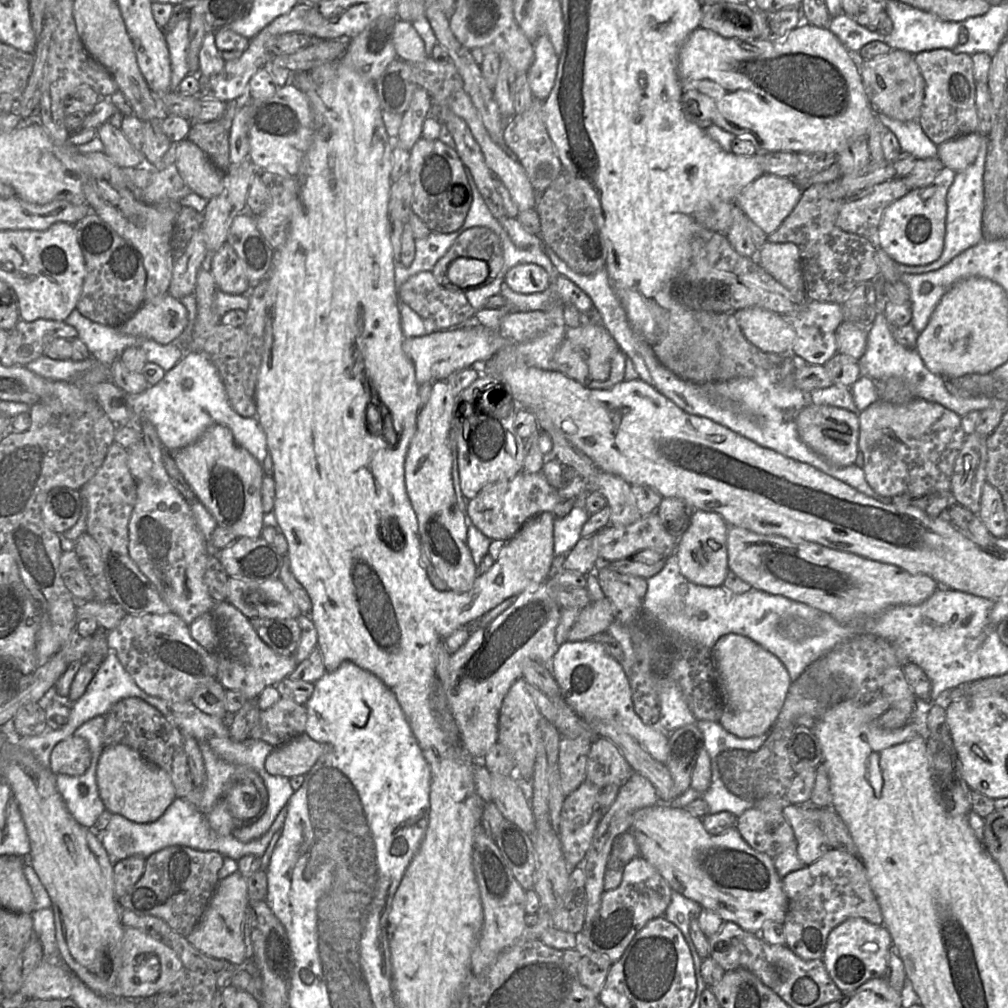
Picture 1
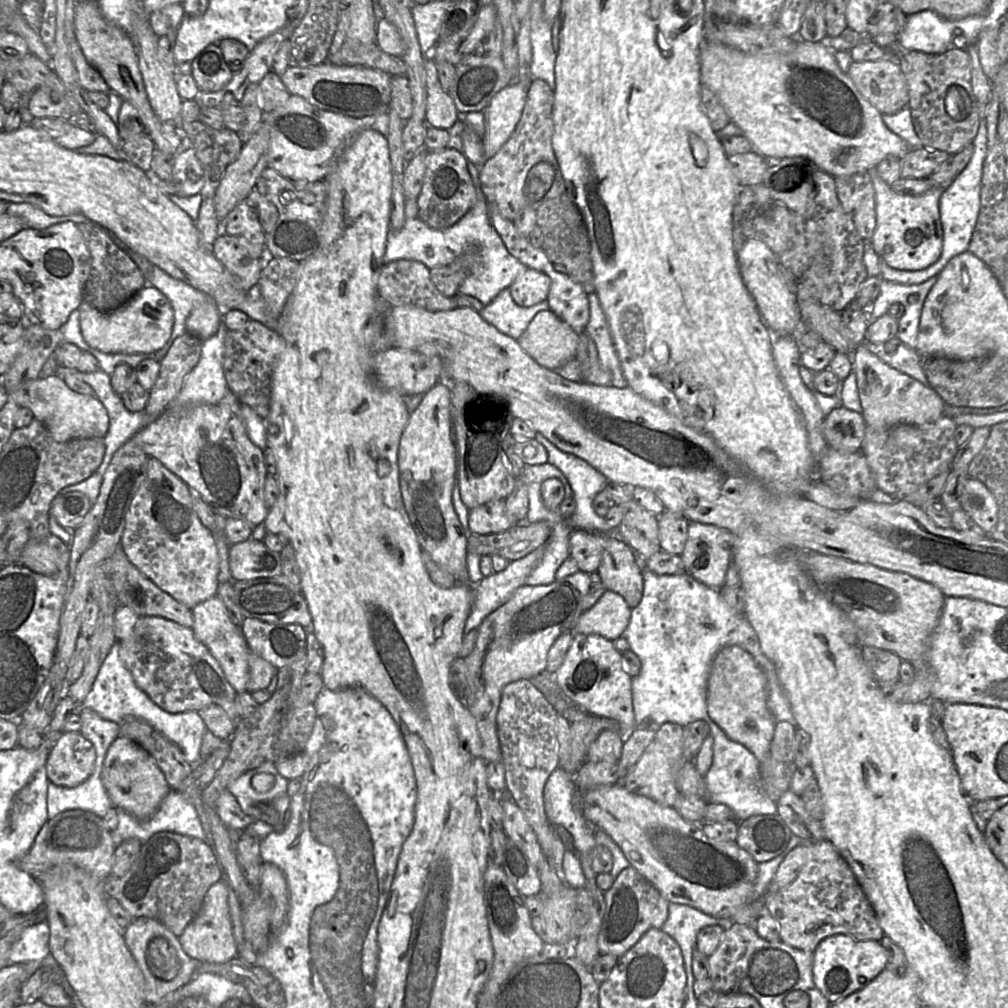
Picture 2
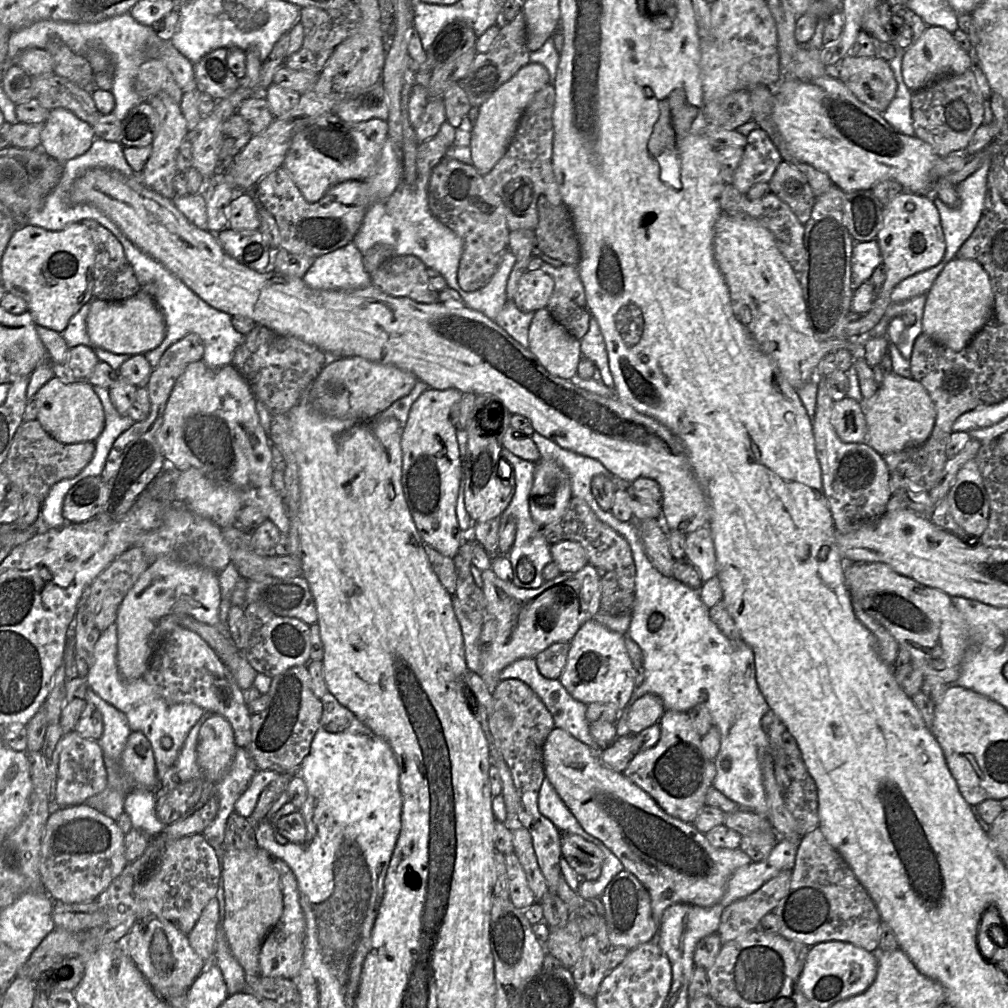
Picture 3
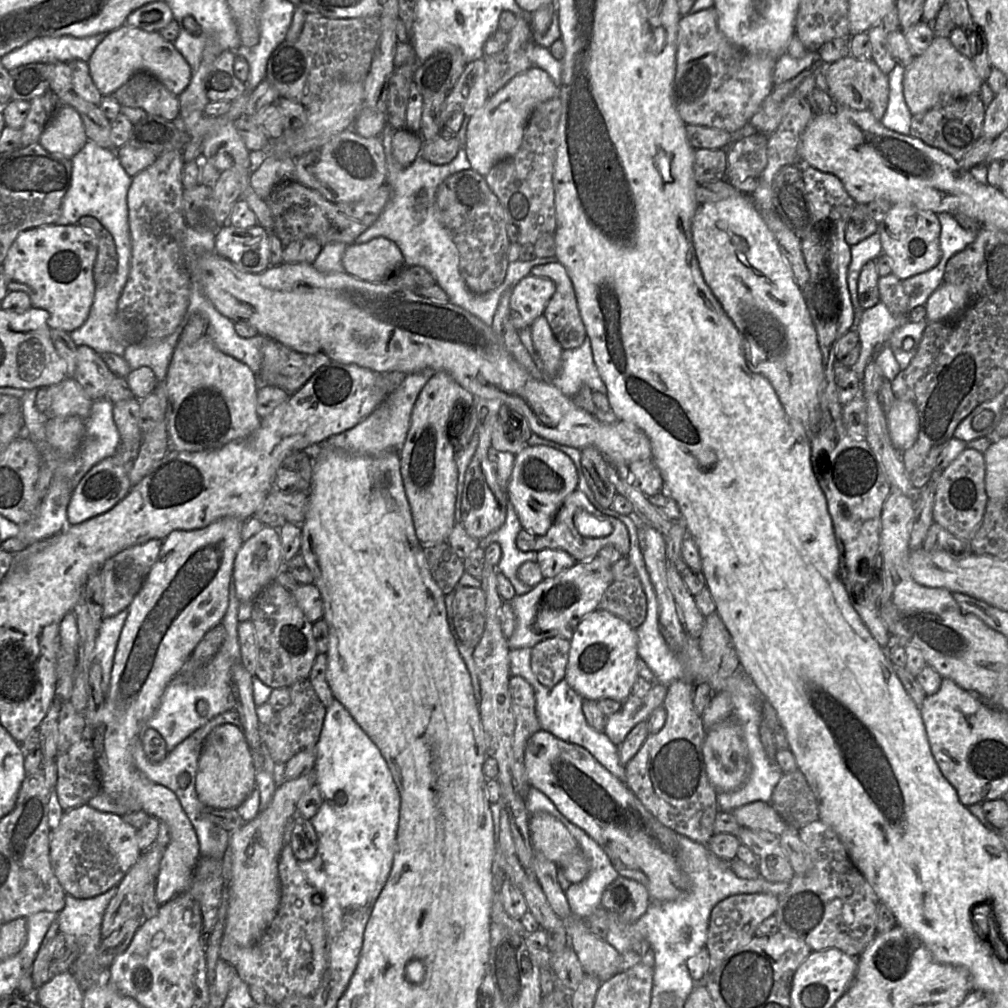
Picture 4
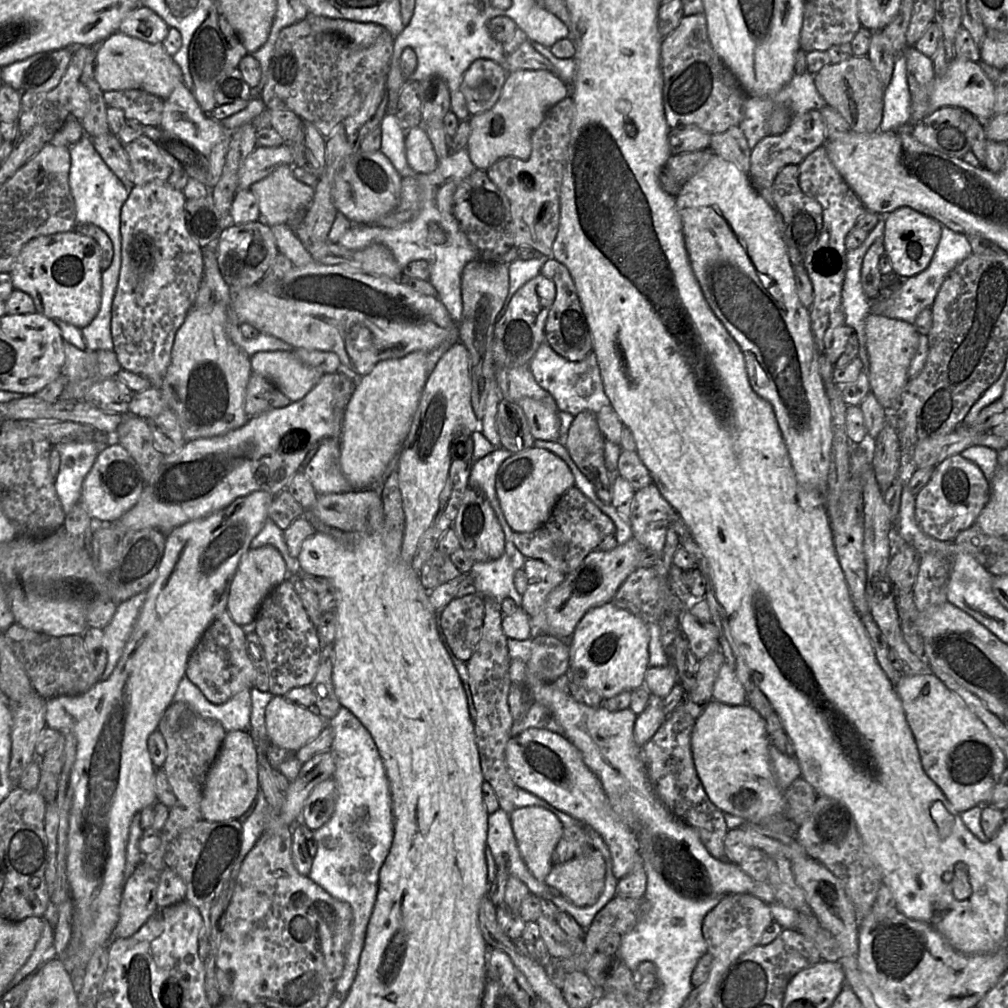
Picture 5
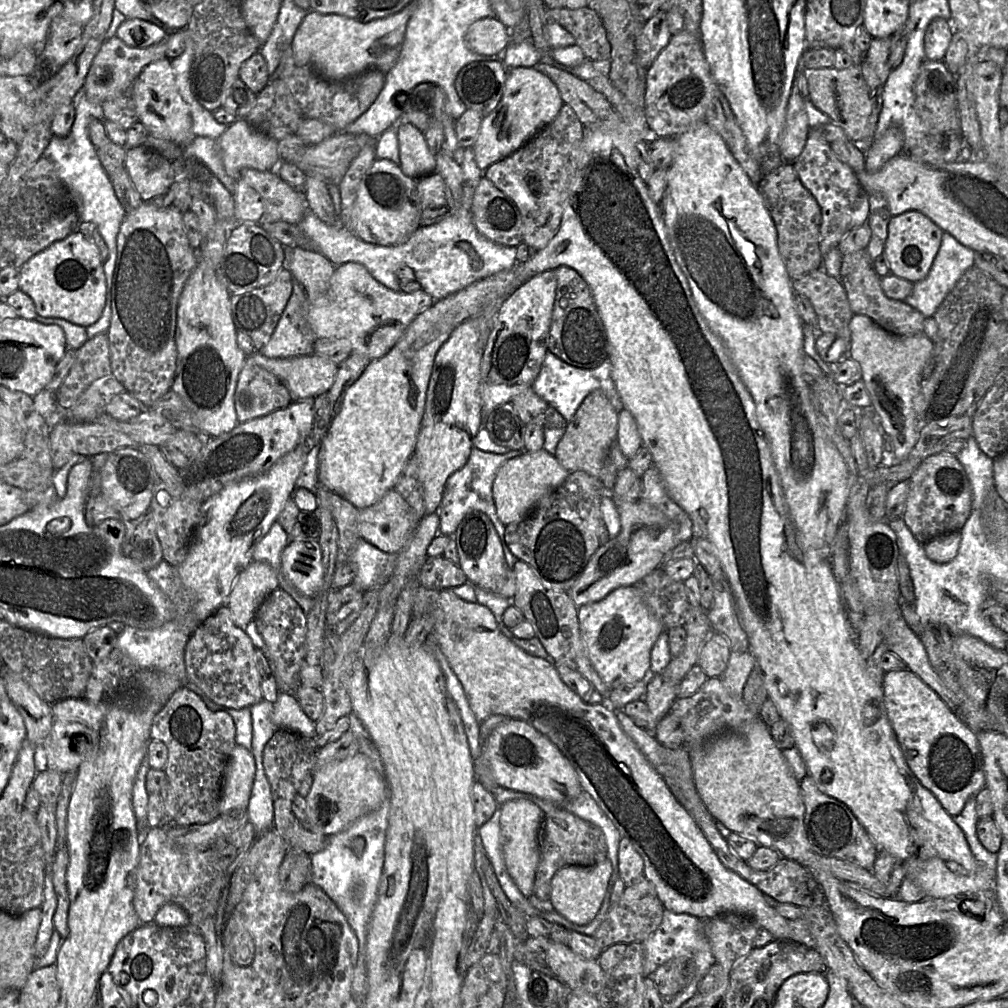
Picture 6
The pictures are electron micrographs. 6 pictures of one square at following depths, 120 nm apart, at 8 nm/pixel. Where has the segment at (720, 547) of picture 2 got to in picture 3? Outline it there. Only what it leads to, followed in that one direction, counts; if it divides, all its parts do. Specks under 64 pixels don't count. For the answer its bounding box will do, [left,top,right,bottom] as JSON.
[685,525,717,583]

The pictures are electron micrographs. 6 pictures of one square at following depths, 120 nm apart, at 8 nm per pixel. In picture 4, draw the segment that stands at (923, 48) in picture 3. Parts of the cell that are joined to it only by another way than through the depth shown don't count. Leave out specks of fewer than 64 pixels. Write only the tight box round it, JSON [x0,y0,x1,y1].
[903,36,982,116]

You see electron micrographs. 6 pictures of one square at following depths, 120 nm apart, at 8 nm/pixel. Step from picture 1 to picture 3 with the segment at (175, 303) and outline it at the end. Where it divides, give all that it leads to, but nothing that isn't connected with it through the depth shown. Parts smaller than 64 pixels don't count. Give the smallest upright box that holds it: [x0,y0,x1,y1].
[86,290,166,355]

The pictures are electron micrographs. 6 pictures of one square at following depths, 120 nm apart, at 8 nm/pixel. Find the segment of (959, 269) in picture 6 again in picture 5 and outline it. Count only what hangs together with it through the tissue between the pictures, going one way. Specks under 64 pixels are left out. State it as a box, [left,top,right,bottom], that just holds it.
[870,225,972,325]

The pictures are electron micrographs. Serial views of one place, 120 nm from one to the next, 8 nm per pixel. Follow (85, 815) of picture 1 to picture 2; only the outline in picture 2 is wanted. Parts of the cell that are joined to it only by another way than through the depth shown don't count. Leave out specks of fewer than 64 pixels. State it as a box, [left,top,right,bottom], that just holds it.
[47,763,114,819]

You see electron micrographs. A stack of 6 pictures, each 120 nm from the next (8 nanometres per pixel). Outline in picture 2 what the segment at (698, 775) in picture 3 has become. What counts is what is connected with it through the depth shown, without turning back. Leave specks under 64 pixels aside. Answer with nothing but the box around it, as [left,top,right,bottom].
[622,722,688,807]

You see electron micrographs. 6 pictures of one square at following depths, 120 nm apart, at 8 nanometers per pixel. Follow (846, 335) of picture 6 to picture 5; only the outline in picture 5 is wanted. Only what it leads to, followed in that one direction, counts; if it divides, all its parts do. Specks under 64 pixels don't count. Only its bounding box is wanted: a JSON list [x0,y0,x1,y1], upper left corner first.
[842,216,885,347]

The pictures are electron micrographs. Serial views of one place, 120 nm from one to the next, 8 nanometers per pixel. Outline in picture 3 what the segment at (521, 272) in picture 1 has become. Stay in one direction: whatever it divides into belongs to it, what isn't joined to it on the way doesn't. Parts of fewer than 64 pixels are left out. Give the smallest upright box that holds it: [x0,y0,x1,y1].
[514,271,554,312]

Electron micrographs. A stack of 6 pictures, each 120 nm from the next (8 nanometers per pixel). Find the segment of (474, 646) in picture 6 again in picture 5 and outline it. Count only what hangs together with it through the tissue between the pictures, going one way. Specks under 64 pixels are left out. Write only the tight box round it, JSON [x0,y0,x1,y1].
[511,660,754,901]

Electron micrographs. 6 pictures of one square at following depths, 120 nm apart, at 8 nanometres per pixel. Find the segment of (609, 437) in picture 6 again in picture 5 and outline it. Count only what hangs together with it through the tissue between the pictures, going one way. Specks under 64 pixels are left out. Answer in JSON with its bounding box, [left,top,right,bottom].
[564,411,614,504]

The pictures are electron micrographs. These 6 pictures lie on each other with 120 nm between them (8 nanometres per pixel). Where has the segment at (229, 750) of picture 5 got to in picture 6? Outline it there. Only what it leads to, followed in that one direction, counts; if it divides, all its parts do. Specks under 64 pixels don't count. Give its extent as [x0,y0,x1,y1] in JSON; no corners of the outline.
[219,745,255,814]

